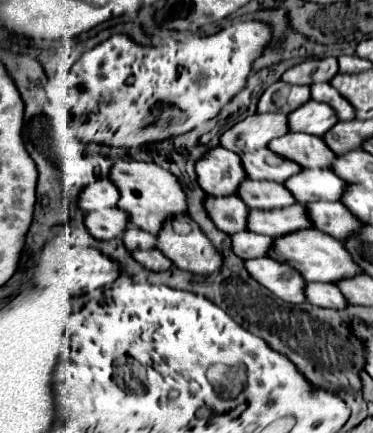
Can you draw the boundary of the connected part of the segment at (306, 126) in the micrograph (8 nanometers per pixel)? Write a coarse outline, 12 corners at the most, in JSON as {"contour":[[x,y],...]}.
{"contour":[[306,101],[288,115],[290,131],[322,137],[338,117]]}

